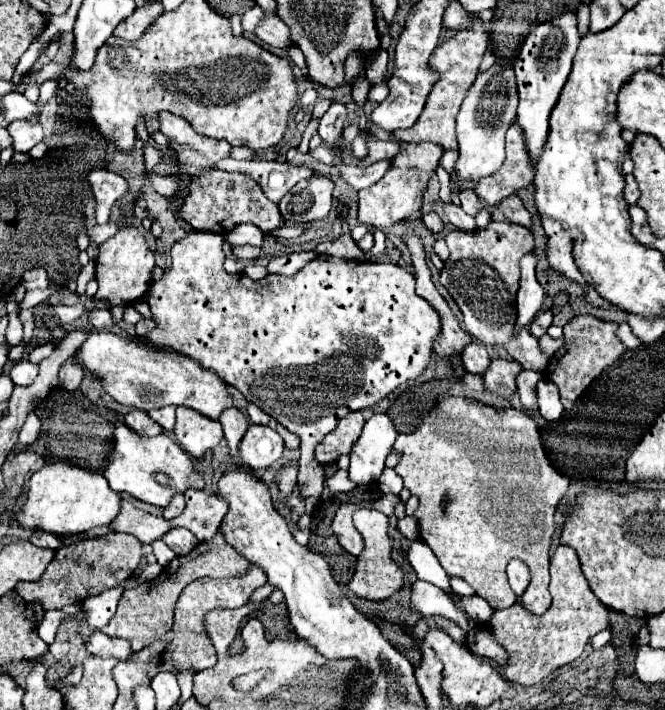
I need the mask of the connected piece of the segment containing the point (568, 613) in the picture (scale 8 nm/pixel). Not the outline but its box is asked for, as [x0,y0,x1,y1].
[485,546,609,687]

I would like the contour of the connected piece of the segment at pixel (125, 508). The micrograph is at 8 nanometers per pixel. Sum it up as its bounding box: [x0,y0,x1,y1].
[113,500,171,544]

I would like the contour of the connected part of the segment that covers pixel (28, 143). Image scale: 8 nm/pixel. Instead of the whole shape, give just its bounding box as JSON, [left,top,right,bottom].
[7,120,43,152]

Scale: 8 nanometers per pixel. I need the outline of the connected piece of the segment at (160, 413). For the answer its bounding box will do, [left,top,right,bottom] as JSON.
[149,406,175,430]

